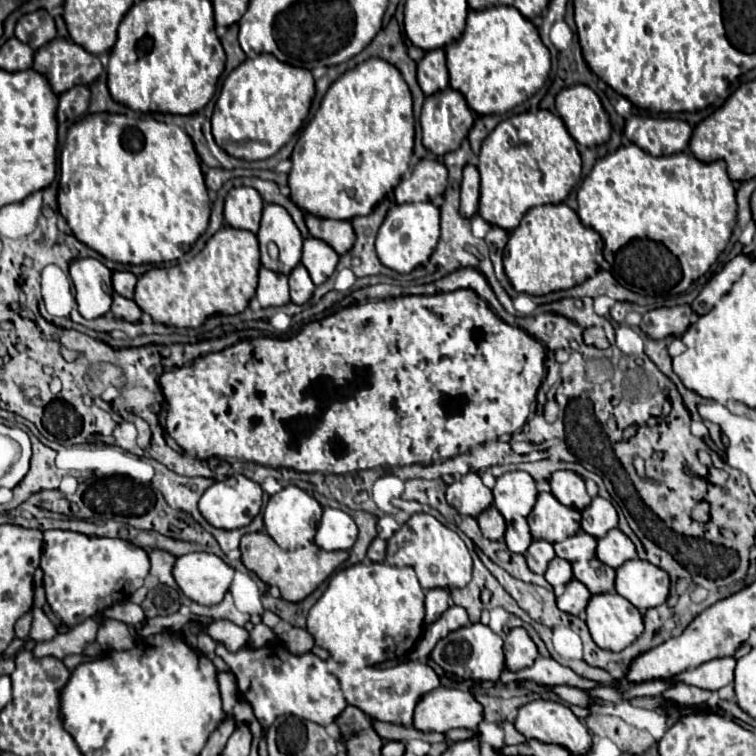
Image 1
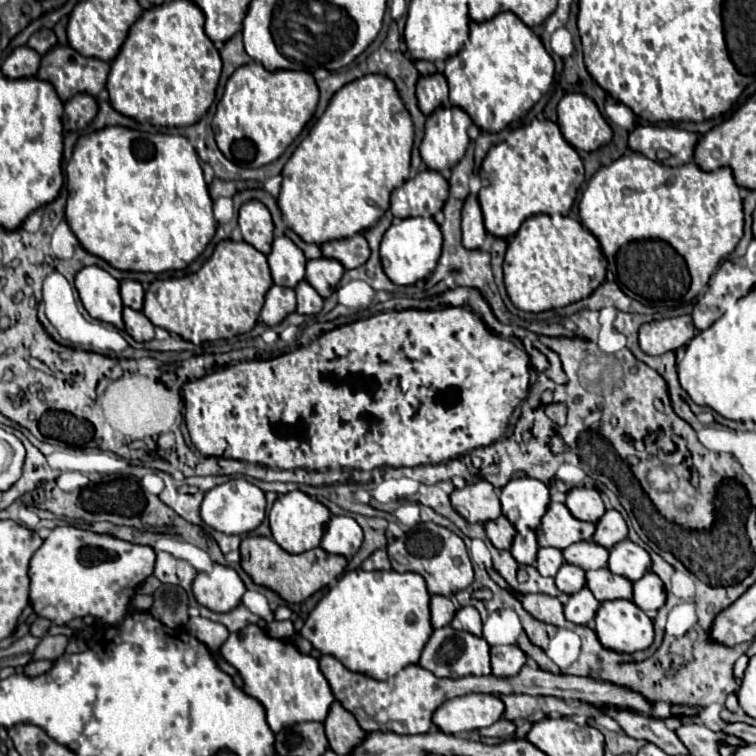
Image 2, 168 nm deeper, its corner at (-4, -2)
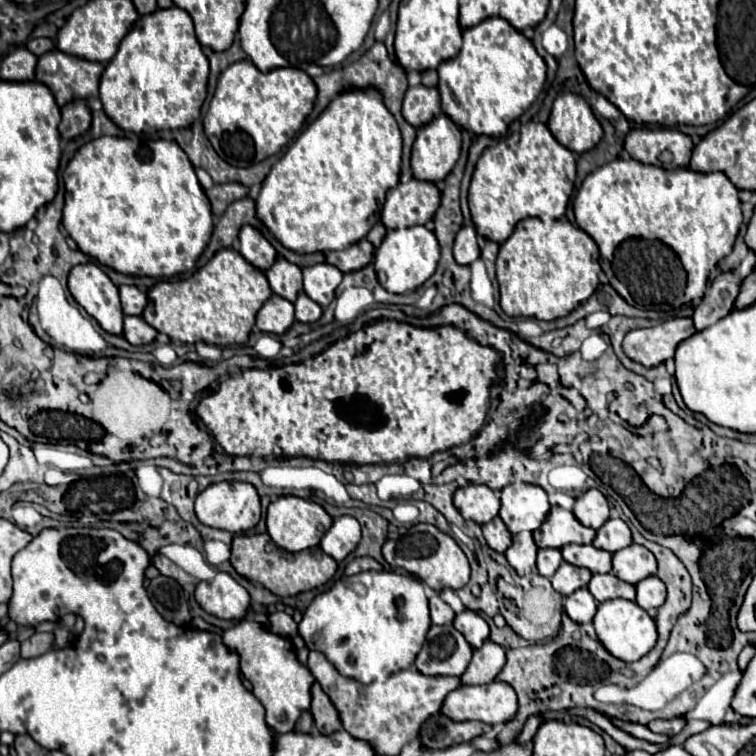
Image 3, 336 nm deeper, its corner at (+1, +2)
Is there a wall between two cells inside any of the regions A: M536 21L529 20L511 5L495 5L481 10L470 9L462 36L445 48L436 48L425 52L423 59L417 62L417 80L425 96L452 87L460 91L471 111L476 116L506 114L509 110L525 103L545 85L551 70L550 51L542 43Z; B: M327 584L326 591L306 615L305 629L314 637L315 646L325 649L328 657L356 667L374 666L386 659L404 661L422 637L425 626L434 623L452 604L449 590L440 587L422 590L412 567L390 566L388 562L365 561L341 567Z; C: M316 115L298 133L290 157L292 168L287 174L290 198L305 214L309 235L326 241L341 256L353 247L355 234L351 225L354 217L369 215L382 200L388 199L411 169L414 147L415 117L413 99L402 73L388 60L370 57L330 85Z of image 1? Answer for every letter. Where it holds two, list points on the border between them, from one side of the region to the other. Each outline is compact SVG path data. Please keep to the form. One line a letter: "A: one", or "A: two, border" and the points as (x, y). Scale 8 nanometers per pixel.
A: two, border (445, 48), (444, 54), (449, 85)
B: two, border (425, 590), (424, 608), (425, 625)
C: two, border (305, 214), (312, 212), (324, 217), (350, 221)

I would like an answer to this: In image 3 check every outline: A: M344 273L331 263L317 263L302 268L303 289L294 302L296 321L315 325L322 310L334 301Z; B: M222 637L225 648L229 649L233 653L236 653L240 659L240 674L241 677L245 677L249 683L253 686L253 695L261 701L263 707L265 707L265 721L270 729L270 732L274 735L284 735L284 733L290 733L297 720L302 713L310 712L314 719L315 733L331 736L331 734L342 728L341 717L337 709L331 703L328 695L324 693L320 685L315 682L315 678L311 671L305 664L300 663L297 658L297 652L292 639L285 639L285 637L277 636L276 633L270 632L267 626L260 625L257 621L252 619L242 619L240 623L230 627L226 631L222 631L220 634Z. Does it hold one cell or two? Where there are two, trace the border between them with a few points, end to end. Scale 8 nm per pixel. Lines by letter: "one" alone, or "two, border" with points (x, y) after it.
A: two, border (302, 289), (312, 298), (323, 308)
B: two, border (314, 681), (311, 688), (310, 711)

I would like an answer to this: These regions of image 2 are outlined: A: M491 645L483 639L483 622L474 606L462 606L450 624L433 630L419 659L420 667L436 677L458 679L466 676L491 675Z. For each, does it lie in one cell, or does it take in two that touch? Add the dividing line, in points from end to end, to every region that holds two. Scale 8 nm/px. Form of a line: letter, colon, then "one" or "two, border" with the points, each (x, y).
A: two, border (449, 624), (454, 628), (472, 632), (482, 638)

